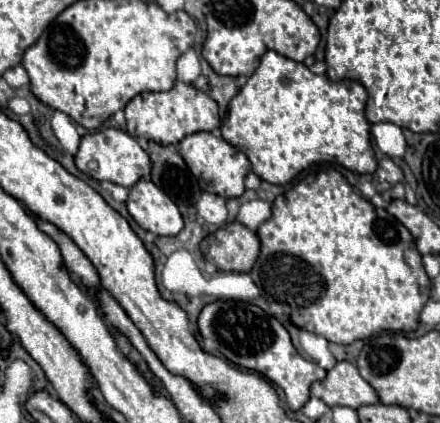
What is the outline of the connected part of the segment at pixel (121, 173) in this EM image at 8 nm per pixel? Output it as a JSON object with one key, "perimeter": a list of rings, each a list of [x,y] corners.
{"perimeter":[[[113,127],[97,133],[87,133],[85,137],[81,137],[81,145],[75,155],[75,165],[97,181],[111,181],[127,189],[133,187],[141,177],[147,177],[151,171],[151,159],[135,141],[135,137]]]}

